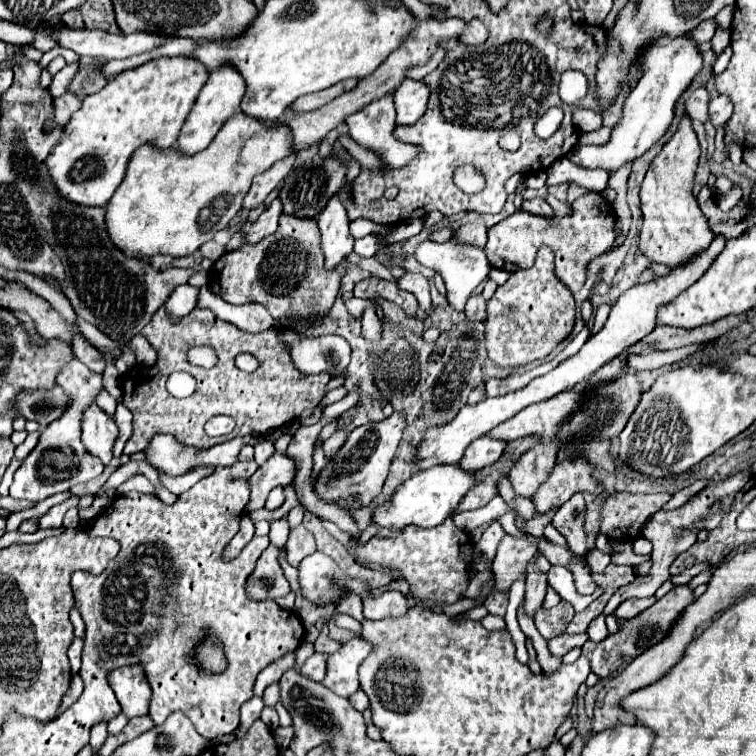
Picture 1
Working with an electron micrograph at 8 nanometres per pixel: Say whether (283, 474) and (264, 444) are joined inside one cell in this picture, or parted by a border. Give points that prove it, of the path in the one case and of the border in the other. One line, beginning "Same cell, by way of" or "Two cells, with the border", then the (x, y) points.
Two cells, with the border (257, 467), (263, 465), (276, 452)

